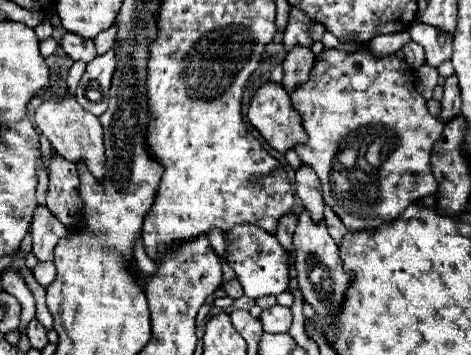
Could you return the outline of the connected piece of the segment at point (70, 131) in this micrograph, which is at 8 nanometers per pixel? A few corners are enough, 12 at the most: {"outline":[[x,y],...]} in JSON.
{"outline":[[73,96],[43,102],[37,130],[65,160],[105,176],[103,128]]}

